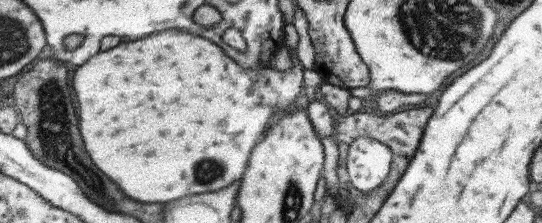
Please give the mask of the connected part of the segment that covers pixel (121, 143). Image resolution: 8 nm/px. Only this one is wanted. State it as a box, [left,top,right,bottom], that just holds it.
[73,23,304,205]

